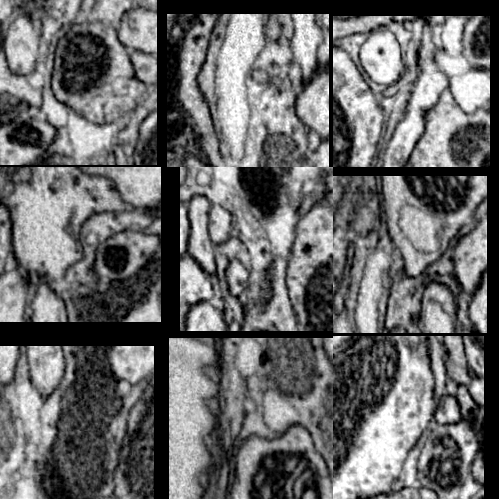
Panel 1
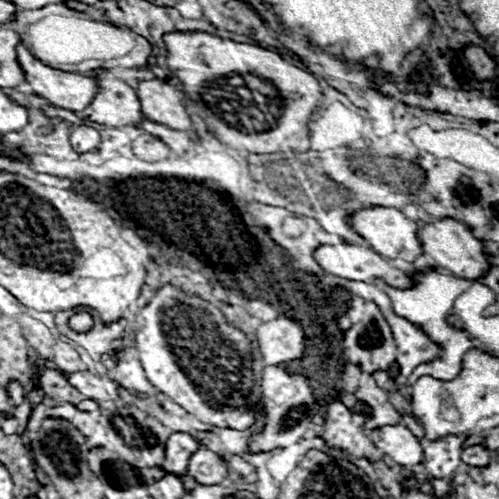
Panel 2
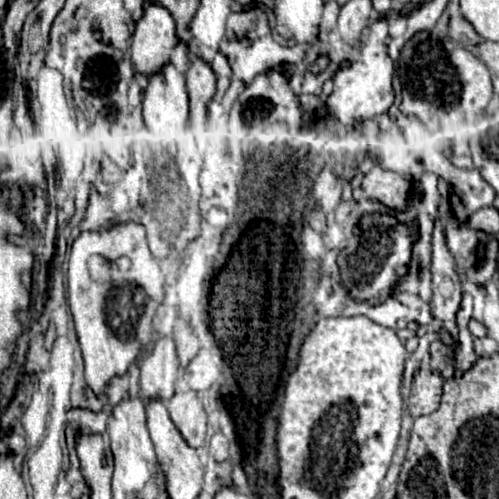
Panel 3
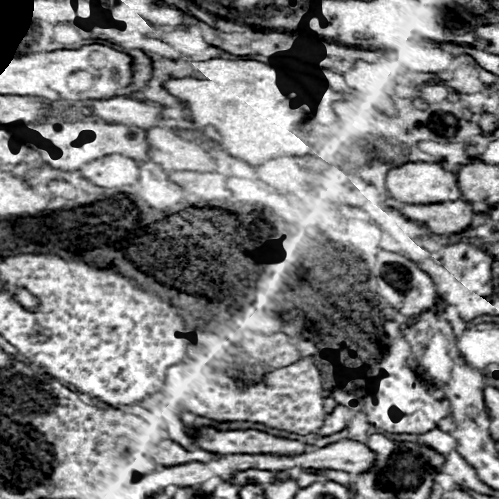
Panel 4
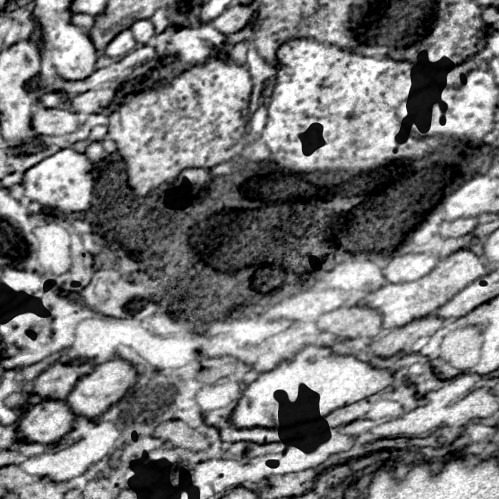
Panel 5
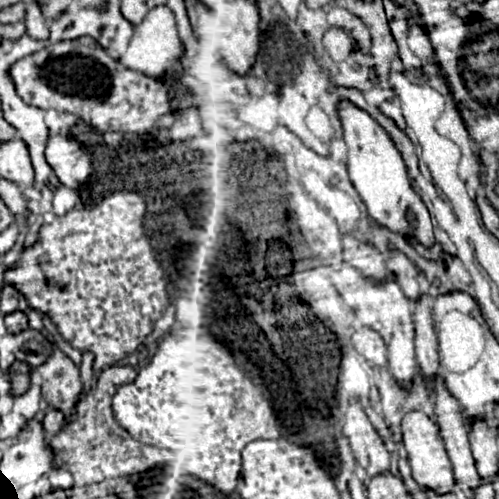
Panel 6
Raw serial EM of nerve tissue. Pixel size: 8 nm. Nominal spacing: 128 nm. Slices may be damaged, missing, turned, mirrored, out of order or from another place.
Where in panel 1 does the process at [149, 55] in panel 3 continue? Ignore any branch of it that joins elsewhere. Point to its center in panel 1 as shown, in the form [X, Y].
[321, 107]

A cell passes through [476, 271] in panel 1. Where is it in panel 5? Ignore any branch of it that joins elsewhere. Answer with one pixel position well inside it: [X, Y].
[353, 321]

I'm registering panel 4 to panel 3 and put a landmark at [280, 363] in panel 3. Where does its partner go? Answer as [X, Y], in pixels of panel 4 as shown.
[137, 270]

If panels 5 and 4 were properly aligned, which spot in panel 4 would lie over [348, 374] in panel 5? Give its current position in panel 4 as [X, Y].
[230, 108]

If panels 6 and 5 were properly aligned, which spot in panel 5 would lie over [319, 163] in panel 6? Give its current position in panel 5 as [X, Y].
[230, 366]

